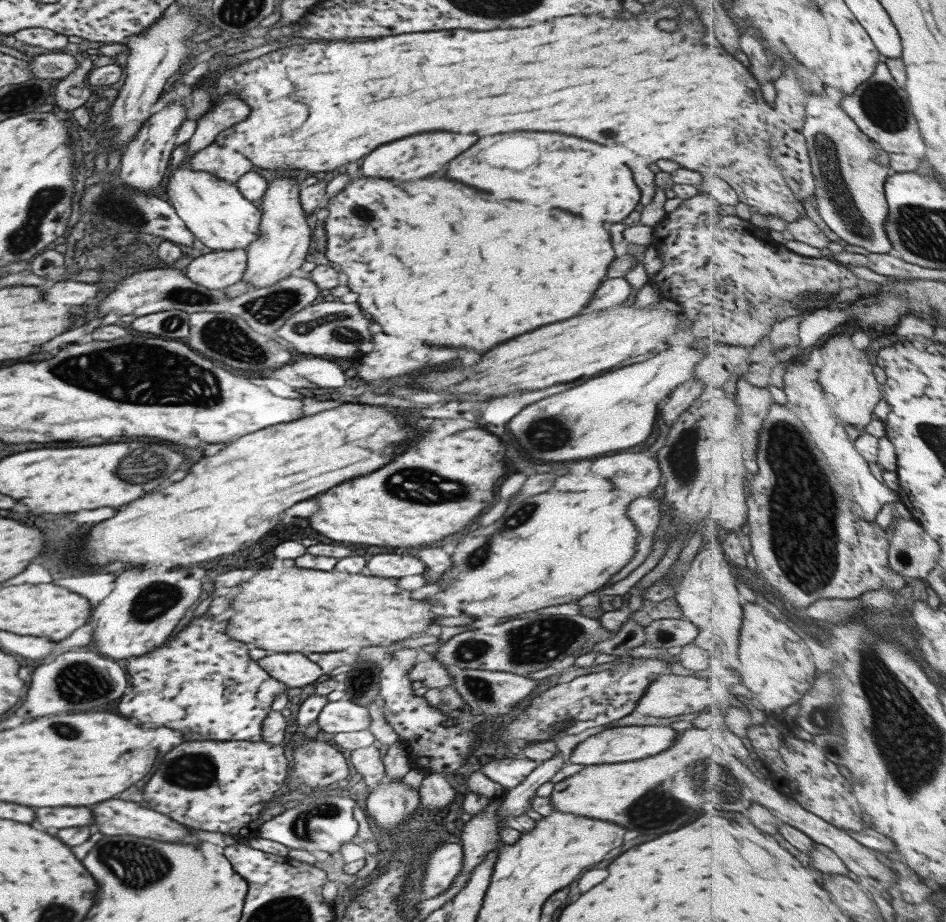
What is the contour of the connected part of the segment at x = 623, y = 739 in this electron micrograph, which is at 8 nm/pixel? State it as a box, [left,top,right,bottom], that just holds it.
[570,726,677,764]

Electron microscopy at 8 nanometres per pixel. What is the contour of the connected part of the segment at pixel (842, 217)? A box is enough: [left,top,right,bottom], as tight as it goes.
[804,88,895,254]

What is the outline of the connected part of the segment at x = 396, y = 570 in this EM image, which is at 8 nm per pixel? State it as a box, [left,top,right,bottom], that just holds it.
[366,552,427,579]

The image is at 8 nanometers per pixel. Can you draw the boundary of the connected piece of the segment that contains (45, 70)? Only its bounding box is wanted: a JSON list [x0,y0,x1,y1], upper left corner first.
[29,49,78,80]

